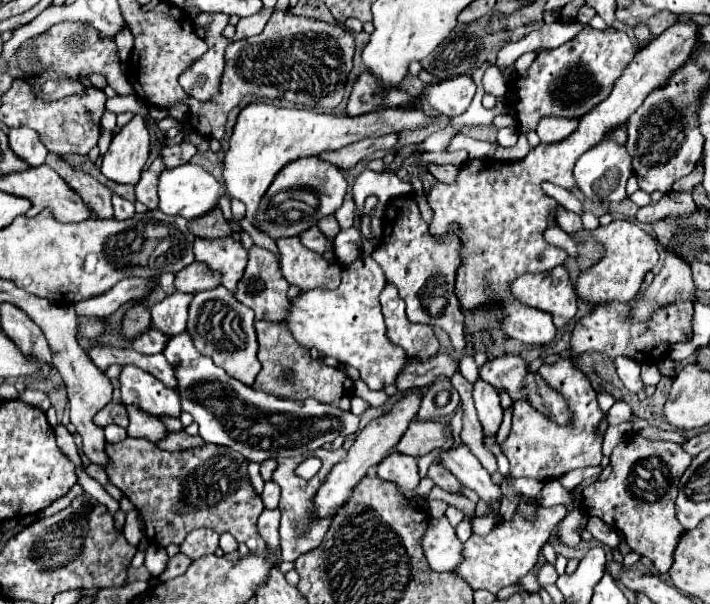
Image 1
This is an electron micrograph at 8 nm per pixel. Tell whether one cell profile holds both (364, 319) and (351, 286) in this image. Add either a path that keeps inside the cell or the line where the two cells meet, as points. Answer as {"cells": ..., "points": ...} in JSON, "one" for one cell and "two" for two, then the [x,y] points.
{"cells":"one","points":[[352,299]]}

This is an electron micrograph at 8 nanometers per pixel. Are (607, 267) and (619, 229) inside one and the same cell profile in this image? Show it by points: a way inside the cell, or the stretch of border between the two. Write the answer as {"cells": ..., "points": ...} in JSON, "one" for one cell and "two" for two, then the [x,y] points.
{"cells":"one","points":[[609,249]]}

